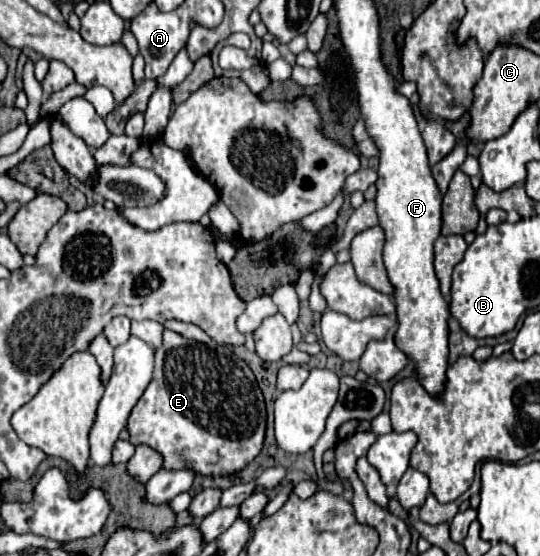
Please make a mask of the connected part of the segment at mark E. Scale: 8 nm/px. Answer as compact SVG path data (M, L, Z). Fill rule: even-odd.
M163 329L161 347L155 349L153 379L133 407L127 429L133 445L145 443L161 453L165 469L189 467L201 475L233 475L261 451L265 403L253 371L229 345L209 349Z

